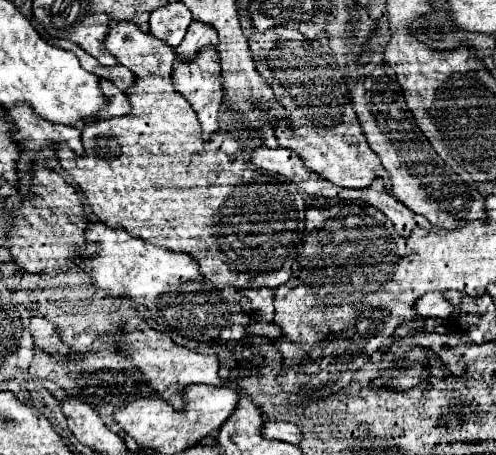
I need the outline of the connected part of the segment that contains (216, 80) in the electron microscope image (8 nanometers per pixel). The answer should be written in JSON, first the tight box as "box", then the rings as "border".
{"box":[173,48,223,140],"border":[[[205,48],[199,52],[199,56],[191,62],[175,60],[175,72],[173,72],[173,84],[177,92],[187,98],[187,102],[197,112],[197,118],[201,122],[203,140],[209,140],[213,132],[219,130],[219,106],[223,102],[223,88],[221,88],[221,64],[219,54],[215,48]]]}

